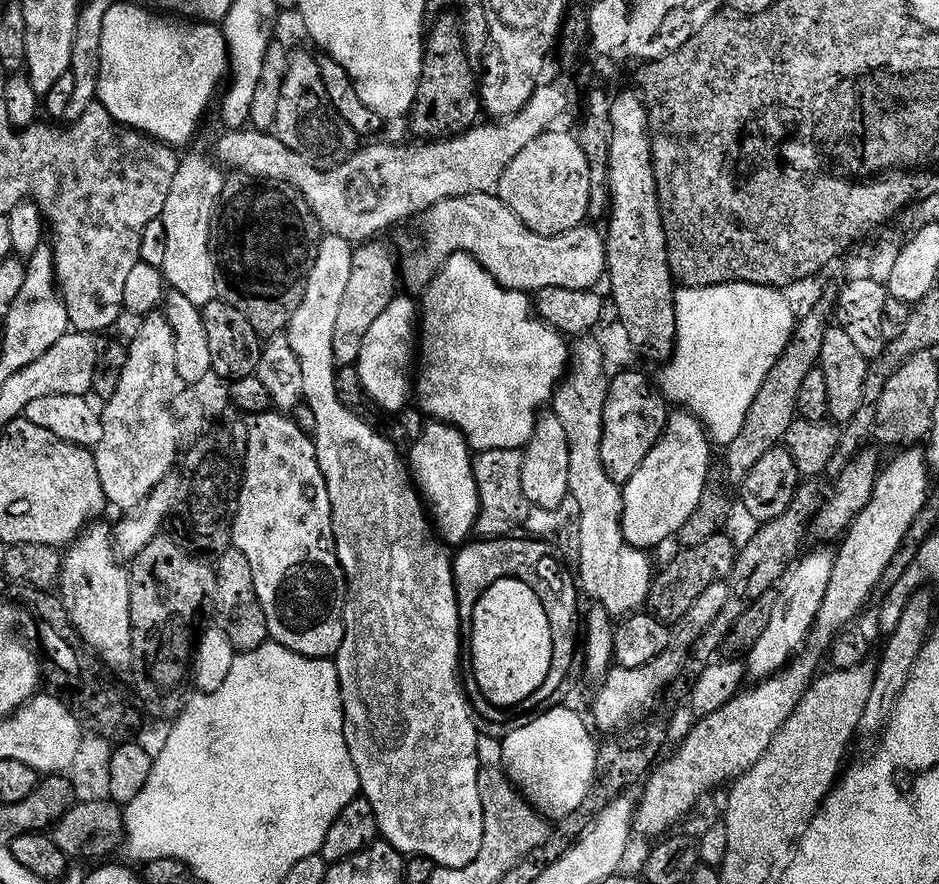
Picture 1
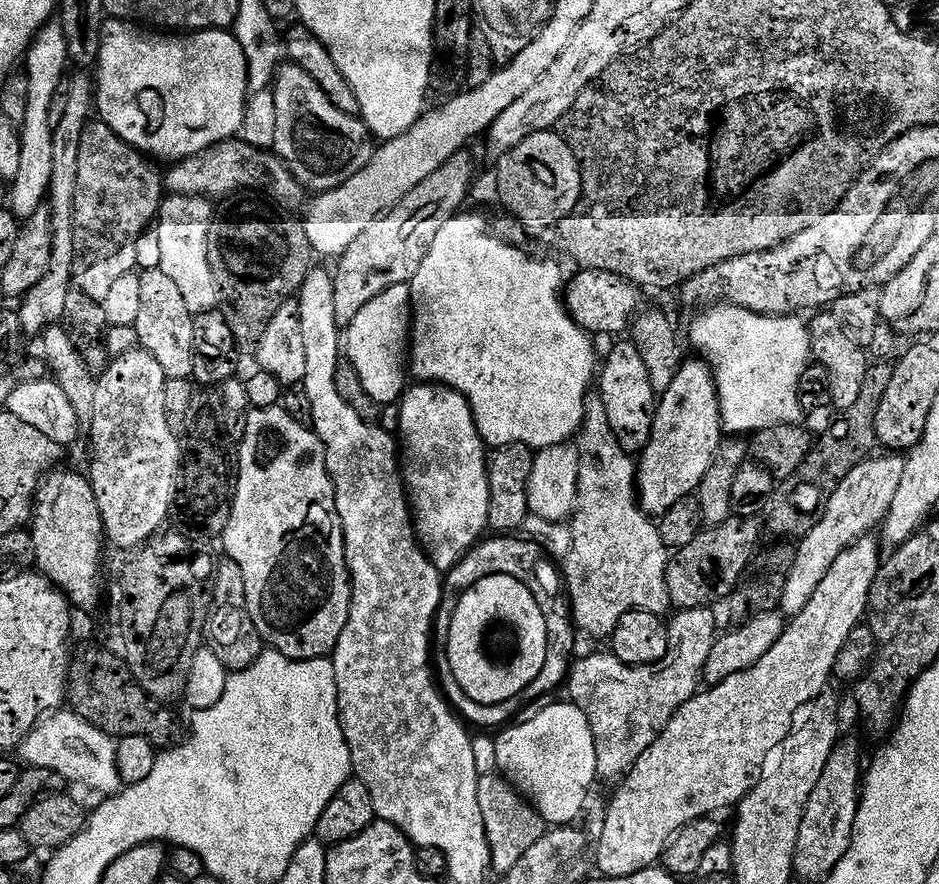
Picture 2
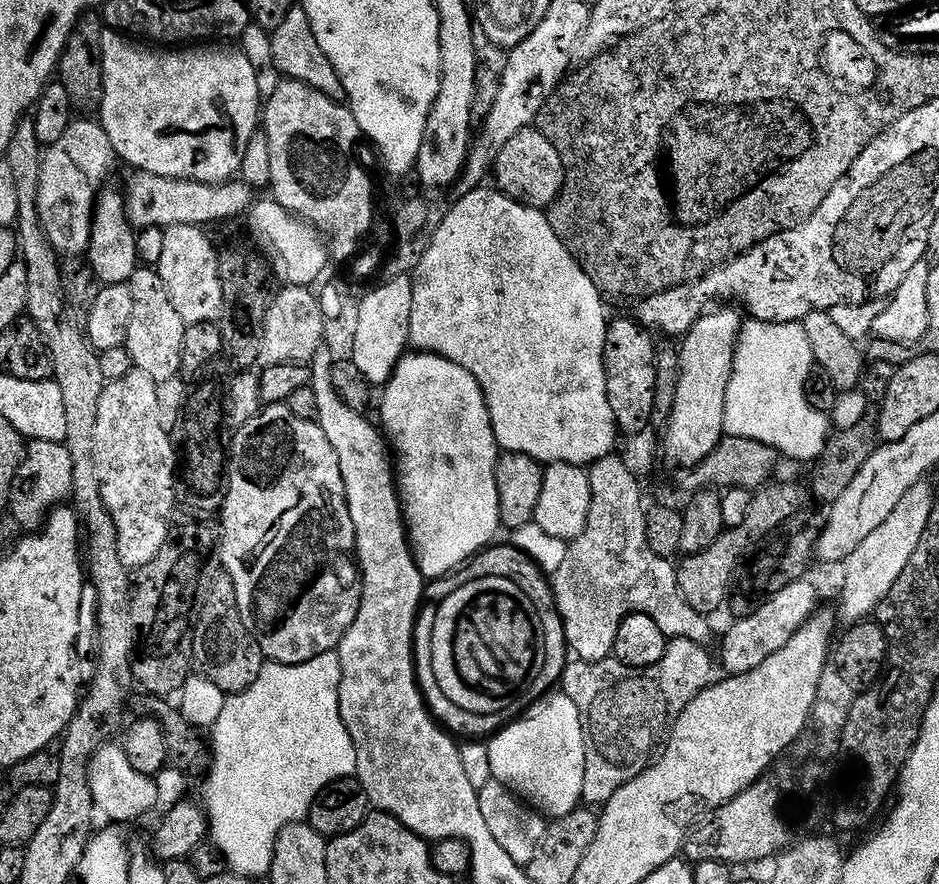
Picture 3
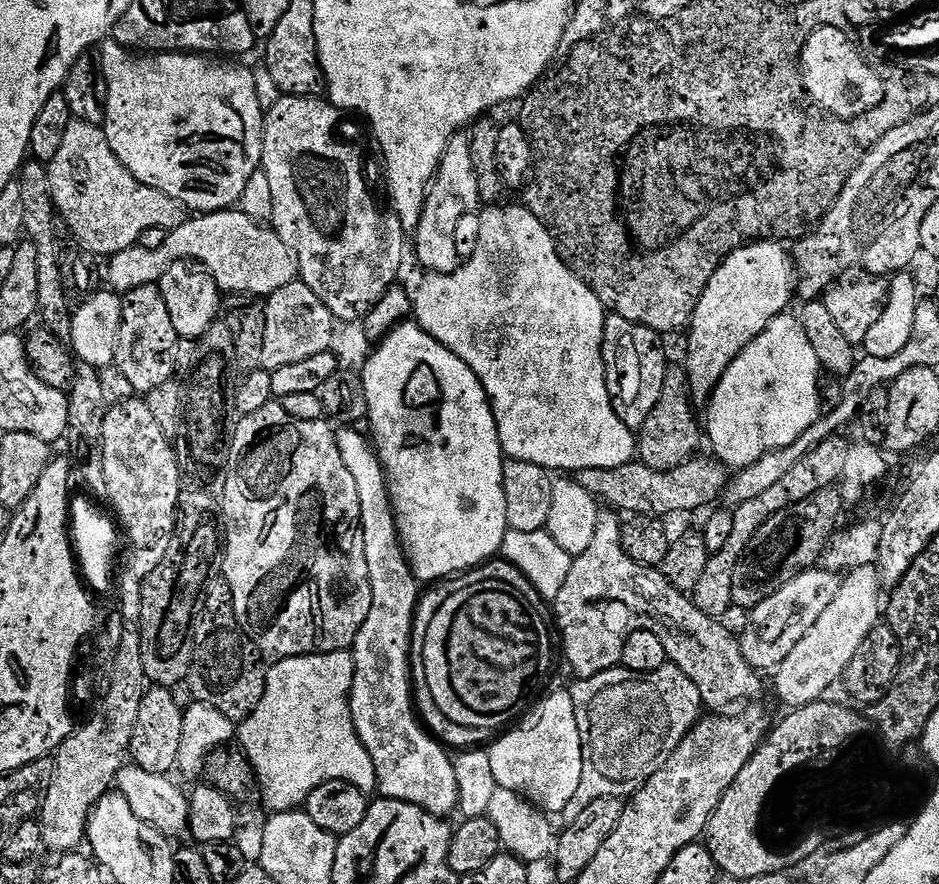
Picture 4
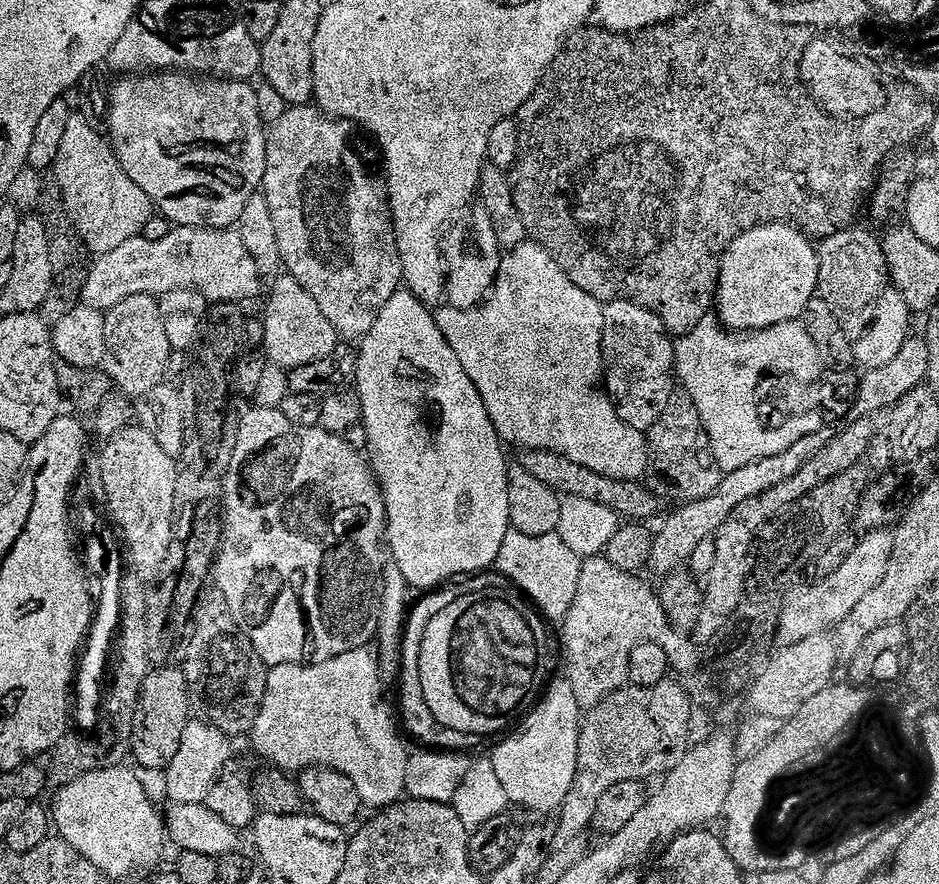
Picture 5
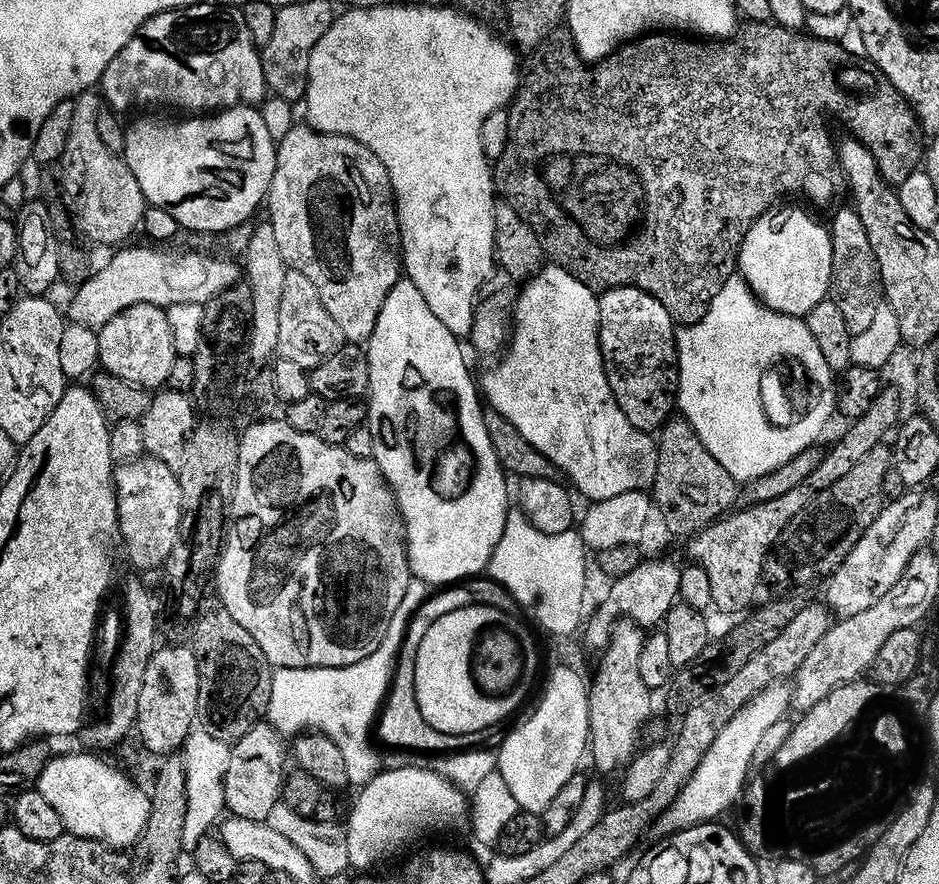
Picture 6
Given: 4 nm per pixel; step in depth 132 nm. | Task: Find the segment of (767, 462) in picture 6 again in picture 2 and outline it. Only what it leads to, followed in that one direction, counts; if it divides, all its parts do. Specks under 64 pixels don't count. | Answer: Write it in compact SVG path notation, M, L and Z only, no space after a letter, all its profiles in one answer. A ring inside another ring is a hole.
M727 302L717 303L709 312L704 312L692 324L692 329L689 330L688 336L686 332L686 340L697 348L699 355L702 357L705 364L712 370L712 377L716 380L716 393L720 399L720 418L722 428L728 434L744 434L740 432L748 432L747 434L755 434L762 428L772 428L775 424L795 424L801 419L800 403L796 397L798 390L798 382L802 378L802 374L806 371L810 363L812 355L812 343L810 342L810 334L808 333L808 324L805 321L800 321L799 315L793 314L790 316L759 316L757 312L751 312L745 308L738 308L734 304Z

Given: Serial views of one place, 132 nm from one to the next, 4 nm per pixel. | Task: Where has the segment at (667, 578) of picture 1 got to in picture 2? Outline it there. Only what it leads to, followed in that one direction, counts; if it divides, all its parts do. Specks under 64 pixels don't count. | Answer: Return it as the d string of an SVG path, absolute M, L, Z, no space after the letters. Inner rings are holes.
M757 517L733 518L717 528L705 527L690 546L679 549L668 561L668 592L677 609L716 606L736 590L748 563L757 555L762 524Z

